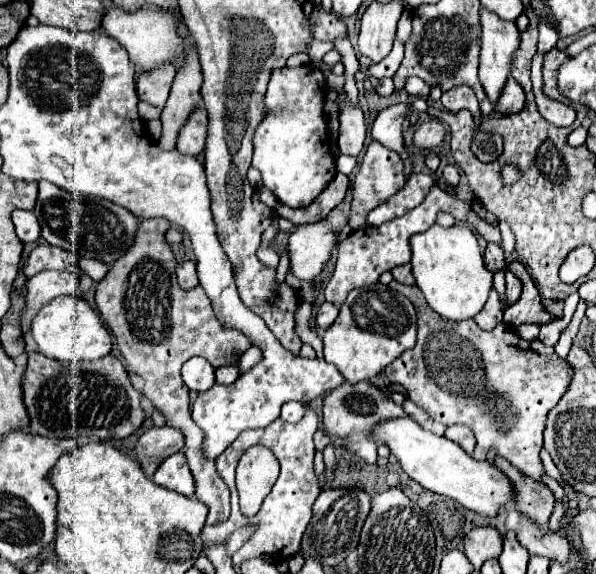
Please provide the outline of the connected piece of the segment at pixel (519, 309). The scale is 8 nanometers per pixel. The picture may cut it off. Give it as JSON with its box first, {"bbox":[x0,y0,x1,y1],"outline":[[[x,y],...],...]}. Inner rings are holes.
{"bbox":[504,261,552,329],"outline":[[[512,261],[508,265],[508,269],[518,275],[524,283],[524,289],[522,289],[522,295],[518,299],[518,303],[510,305],[506,311],[504,311],[504,323],[510,327],[510,329],[516,329],[518,325],[522,323],[536,323],[536,325],[544,325],[548,321],[552,321],[552,315],[548,315],[542,305],[540,305],[540,295],[528,275],[528,271],[522,267],[522,263],[518,261]]]}

